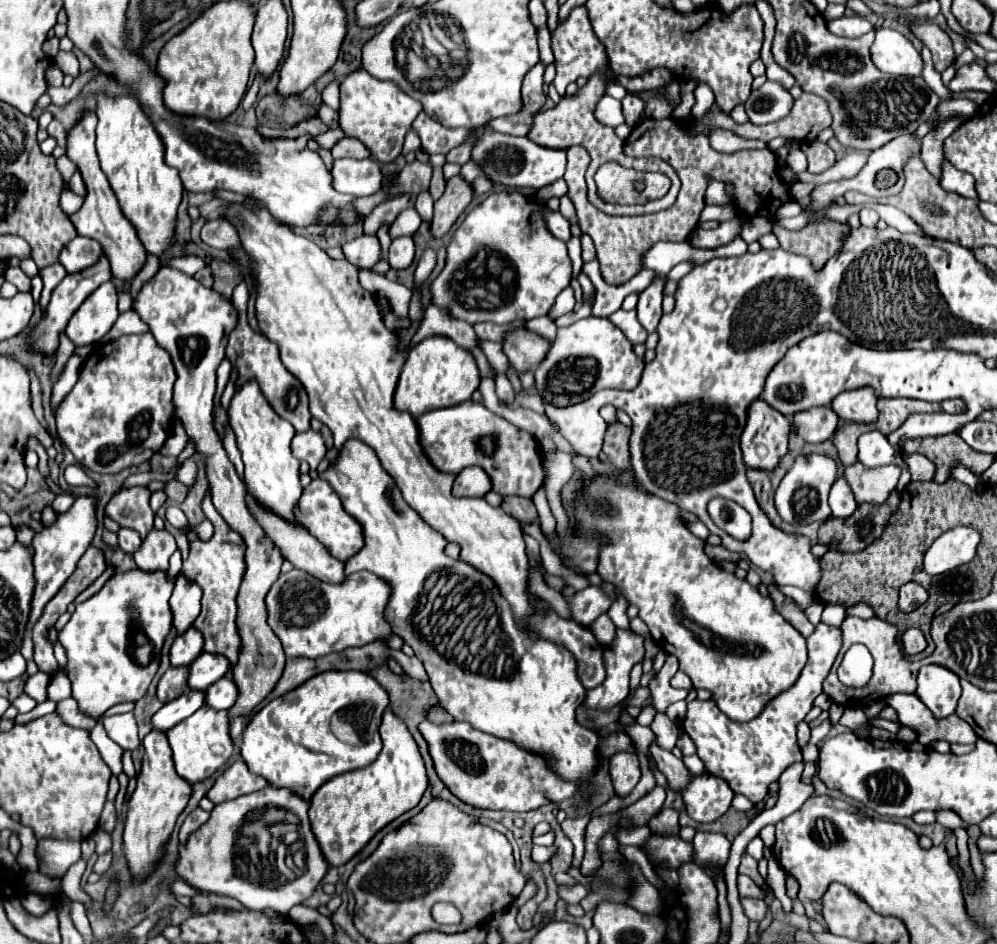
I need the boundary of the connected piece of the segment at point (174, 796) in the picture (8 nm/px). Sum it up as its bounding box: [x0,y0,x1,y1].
[123,730,191,882]

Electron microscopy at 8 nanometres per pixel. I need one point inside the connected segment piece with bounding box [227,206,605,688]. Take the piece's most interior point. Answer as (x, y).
(330, 334)

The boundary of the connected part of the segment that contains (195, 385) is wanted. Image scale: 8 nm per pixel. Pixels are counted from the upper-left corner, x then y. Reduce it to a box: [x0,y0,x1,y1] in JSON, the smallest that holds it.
[133,266,285,718]

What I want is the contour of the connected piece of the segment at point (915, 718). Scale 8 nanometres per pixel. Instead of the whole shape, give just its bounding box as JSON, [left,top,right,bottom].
[887,694,977,746]

